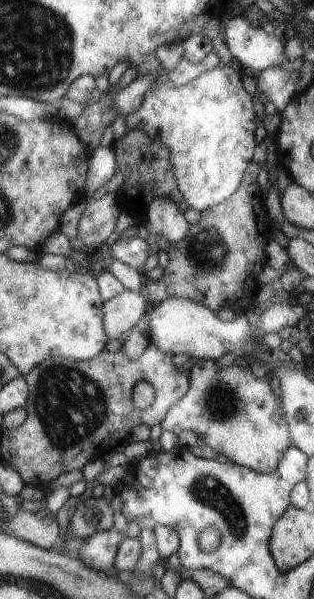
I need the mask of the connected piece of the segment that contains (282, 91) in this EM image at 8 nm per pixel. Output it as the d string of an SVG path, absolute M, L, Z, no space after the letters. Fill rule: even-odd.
M280 66L264 68L255 79L255 90L257 89L255 93L258 94L262 105L269 101L273 103L276 111L280 112L294 96L296 79L298 79L298 71L296 71L296 75L288 75Z

